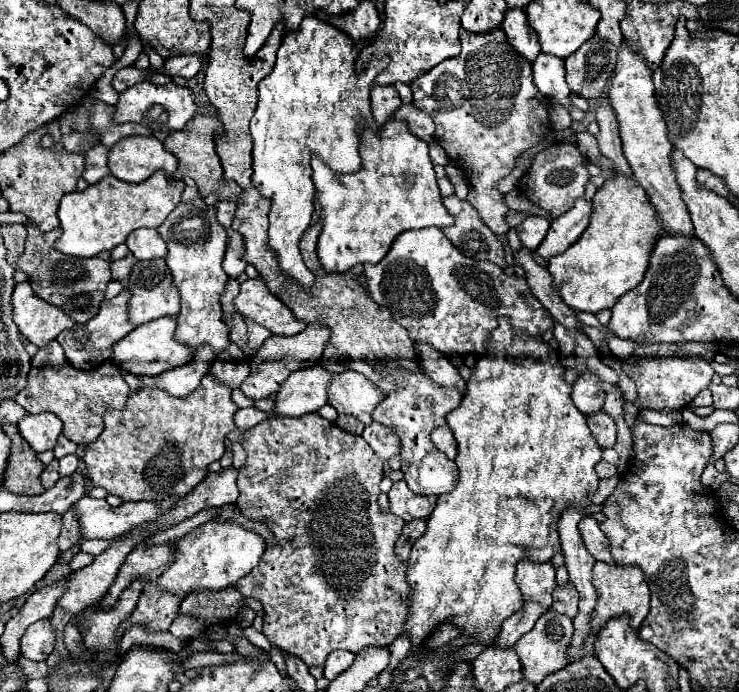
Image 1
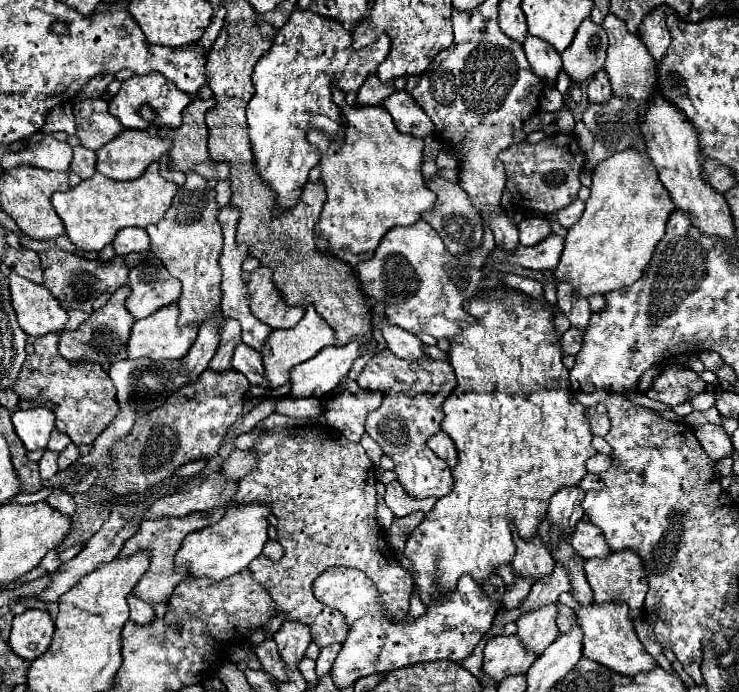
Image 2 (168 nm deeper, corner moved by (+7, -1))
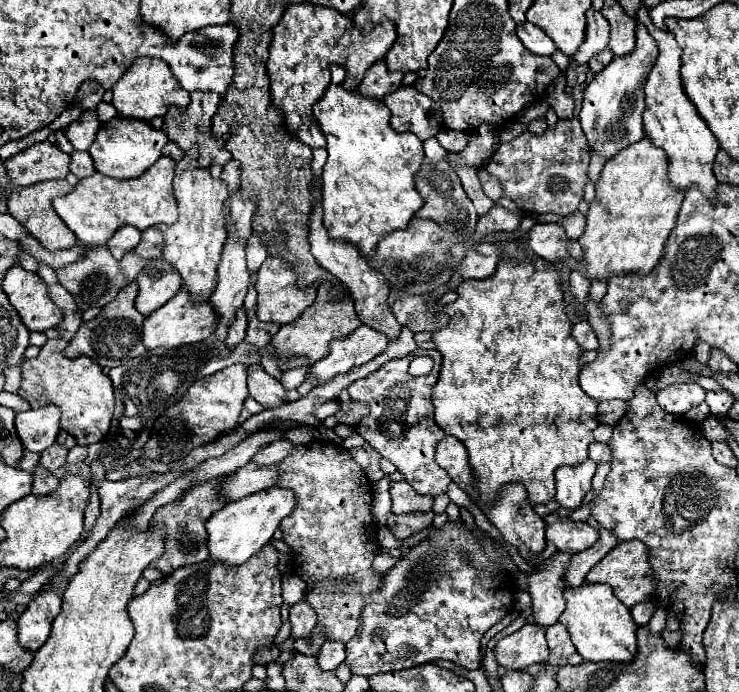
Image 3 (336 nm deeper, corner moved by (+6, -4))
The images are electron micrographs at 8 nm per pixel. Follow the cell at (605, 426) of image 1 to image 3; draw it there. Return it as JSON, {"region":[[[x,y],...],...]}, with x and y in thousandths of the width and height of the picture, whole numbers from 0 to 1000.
{"region":[[[828,578],[828,581],[812,581],[809,584],[809,610],[834,616],[834,610],[844,601],[850,584],[842,578]]]}

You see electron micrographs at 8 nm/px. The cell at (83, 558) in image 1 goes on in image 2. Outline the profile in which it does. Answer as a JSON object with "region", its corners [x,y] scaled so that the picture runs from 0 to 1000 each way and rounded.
{"region":[[[69,796],[55,814],[53,814],[53,819],[58,819],[64,828],[72,828],[72,825],[77,825],[80,819],[83,819],[83,811],[80,811],[80,802],[77,802],[77,796]]]}

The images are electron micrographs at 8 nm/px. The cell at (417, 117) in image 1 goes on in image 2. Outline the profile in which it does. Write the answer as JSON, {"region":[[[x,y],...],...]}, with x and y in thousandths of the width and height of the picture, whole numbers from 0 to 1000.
{"region":[[[535,132],[529,140],[518,146],[518,155],[529,163],[535,184],[543,192],[553,192],[562,198],[586,195],[589,181],[575,166],[575,160],[564,152],[564,146],[551,132]]]}

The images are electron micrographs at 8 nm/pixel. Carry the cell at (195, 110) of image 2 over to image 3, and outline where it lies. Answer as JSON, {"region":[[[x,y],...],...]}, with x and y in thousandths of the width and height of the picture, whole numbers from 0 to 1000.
{"region":[[[260,133],[252,162],[241,162],[241,156],[227,159],[219,188],[244,217],[254,220],[265,211],[276,223],[279,202],[284,199],[284,171],[292,165],[295,150],[298,139],[292,133]]]}

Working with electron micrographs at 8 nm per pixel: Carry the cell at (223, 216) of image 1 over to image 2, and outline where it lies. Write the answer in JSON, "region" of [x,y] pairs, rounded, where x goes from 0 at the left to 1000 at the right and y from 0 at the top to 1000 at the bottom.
{"region":[[[310,259],[296,262],[291,267],[291,273],[294,273],[294,293],[296,293],[296,299],[304,299],[310,293],[310,285],[313,285],[313,262]]]}

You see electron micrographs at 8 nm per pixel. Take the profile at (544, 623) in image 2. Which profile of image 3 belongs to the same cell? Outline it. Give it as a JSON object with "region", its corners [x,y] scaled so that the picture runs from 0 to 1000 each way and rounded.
{"region":[[[752,798],[744,818],[739,824],[723,824],[709,835],[709,850],[714,850],[720,861],[720,890],[723,899],[742,908],[755,899],[766,873],[760,864],[763,850],[763,824],[771,815],[771,803],[766,798]]]}

